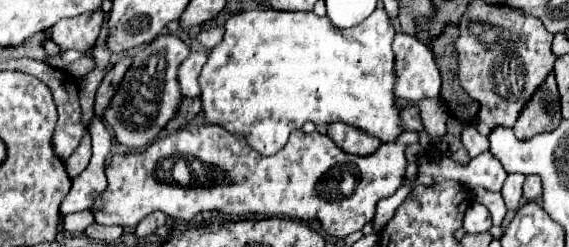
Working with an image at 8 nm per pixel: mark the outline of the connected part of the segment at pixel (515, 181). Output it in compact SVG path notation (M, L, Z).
M509 174L507 176L507 180L503 184L503 190L501 190L501 196L503 196L507 208L519 208L523 180L525 180L523 174Z

